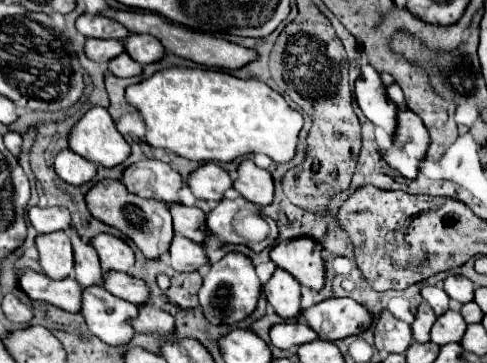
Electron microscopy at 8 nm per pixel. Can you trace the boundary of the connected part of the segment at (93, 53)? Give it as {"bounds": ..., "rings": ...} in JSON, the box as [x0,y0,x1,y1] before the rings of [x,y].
{"bounds":[84,39,124,61],"rings":[[[86,39],[84,53],[92,61],[110,61],[124,51],[120,41],[114,39]]]}

